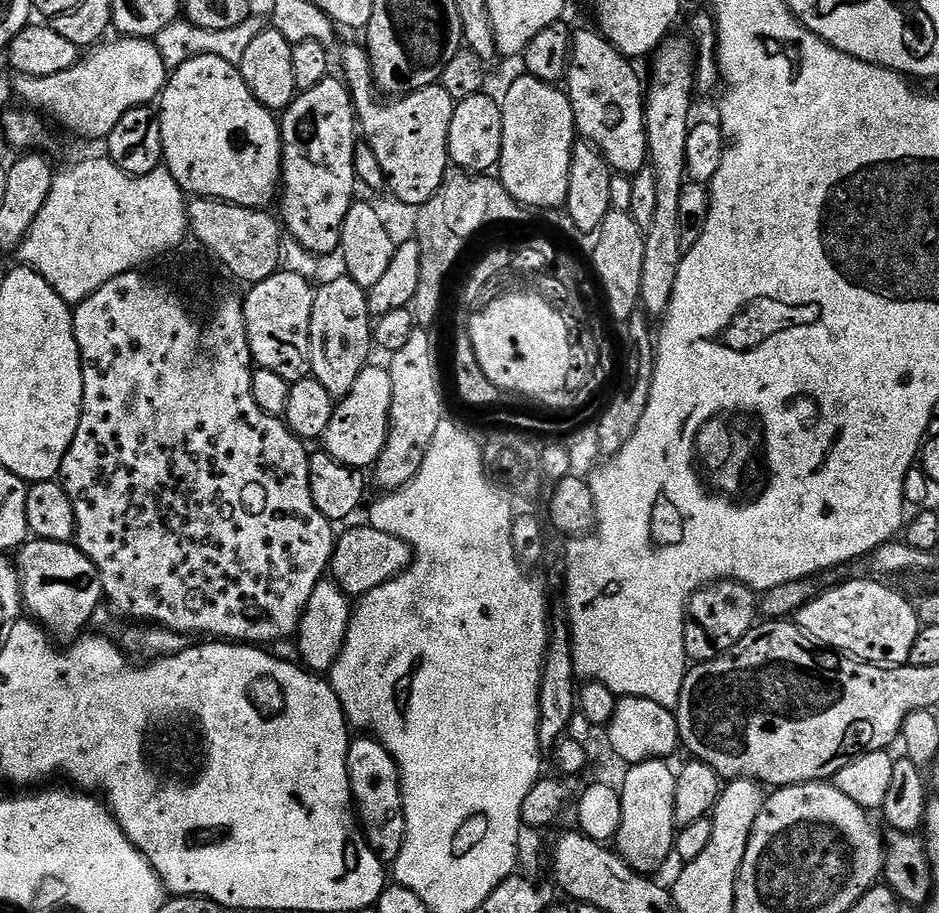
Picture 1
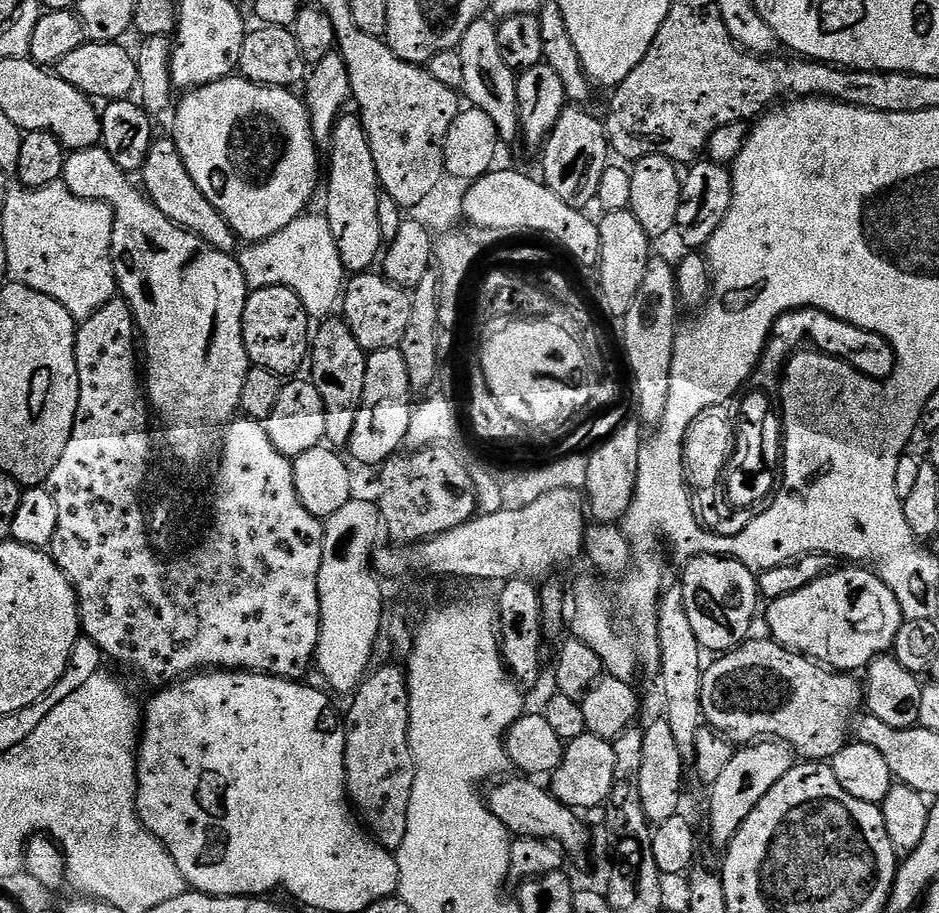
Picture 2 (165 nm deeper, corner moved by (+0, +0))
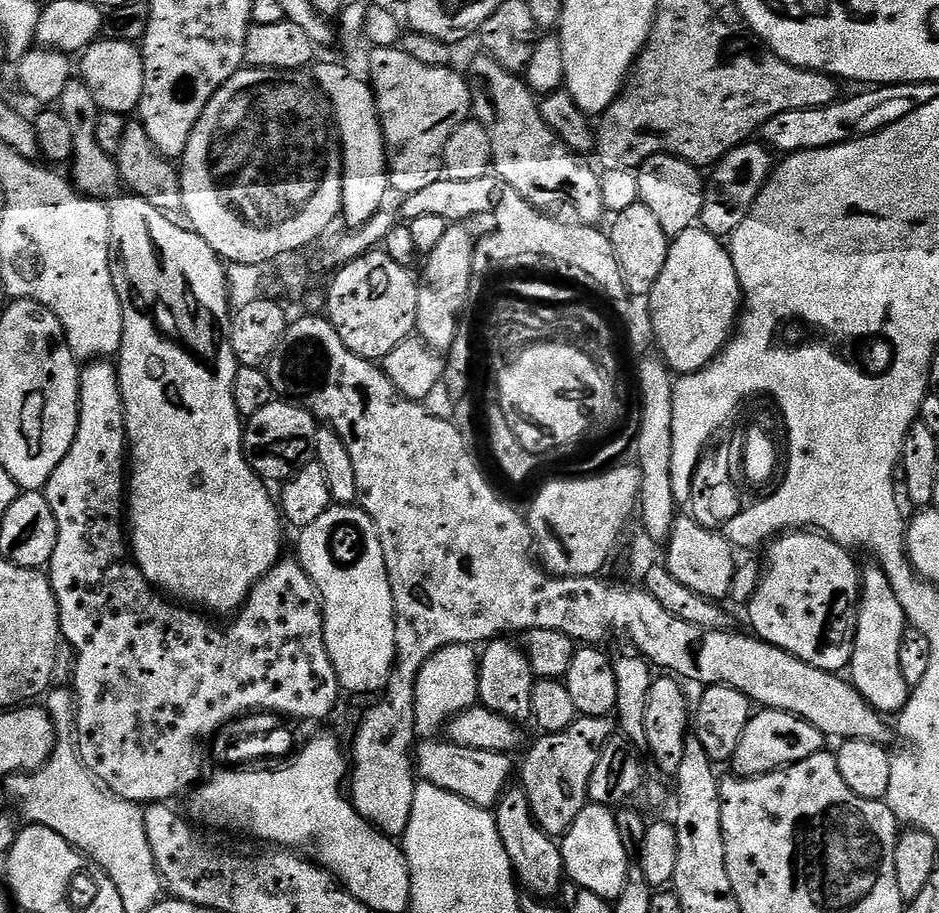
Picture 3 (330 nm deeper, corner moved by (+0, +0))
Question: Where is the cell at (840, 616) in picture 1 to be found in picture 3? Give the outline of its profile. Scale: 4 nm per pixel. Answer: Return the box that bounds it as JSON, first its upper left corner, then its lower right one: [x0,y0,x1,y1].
[746,530,862,674]

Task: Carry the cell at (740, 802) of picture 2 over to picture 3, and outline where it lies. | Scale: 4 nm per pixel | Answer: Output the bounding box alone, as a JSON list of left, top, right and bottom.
[730,711,826,778]

